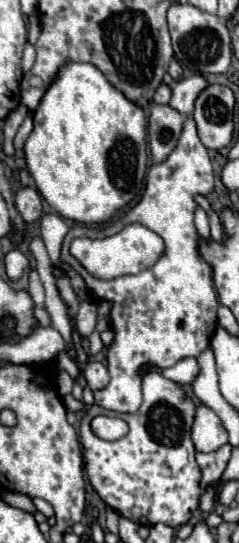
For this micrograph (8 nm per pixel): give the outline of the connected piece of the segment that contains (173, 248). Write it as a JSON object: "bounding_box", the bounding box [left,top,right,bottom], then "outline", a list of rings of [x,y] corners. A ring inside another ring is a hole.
{"bounding_box":[61,116,219,412],"outline":[[[187,116],[183,124],[181,138],[169,158],[155,164],[147,172],[147,192],[141,202],[121,216],[109,228],[93,226],[73,226],[65,236],[61,260],[73,264],[75,258],[69,254],[69,246],[75,238],[105,238],[125,228],[127,224],[139,222],[149,230],[157,232],[165,240],[165,254],[149,270],[141,270],[135,276],[121,276],[113,280],[99,280],[85,272],[85,268],[75,262],[75,270],[85,278],[87,288],[95,300],[111,300],[111,320],[115,330],[115,342],[107,352],[111,382],[103,390],[95,390],[95,404],[113,412],[135,412],[141,406],[141,374],[137,372],[141,364],[155,364],[167,368],[183,358],[197,358],[207,350],[211,336],[217,328],[217,308],[219,300],[211,282],[211,268],[197,254],[197,230],[193,224],[193,210],[197,208],[193,196],[209,194],[213,190],[213,168],[207,148],[197,136],[197,126],[193,116]]]}

